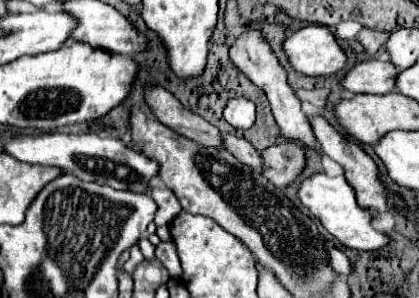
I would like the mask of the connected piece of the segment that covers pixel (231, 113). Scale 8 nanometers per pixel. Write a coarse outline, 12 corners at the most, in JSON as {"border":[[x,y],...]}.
{"border":[[245,97],[227,103],[223,115],[235,129],[255,123],[255,103]]}

